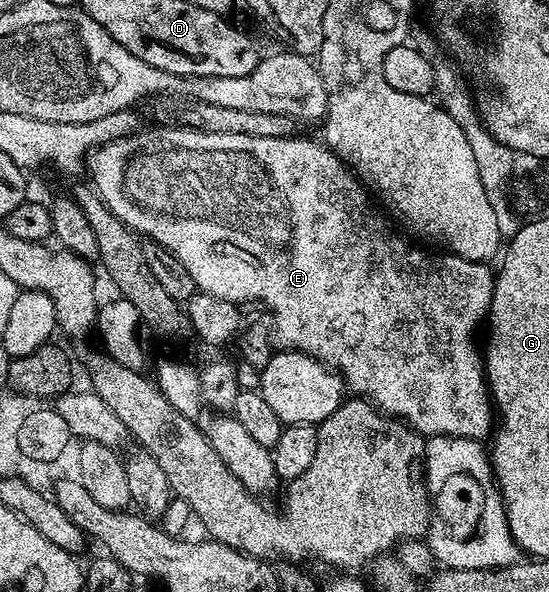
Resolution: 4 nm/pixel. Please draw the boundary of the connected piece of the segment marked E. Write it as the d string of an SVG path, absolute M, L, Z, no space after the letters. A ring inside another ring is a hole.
M157 124L154 127L154 130L138 129L136 134L128 134L126 138L117 138L105 146L98 146L91 158L92 185L122 224L144 236L150 243L156 243L172 253L183 264L183 268L190 272L200 293L238 304L262 302L273 313L271 326L275 331L276 341L281 341L280 345L284 349L298 350L319 359L344 378L346 387L356 397L373 403L381 413L404 422L409 429L429 438L470 440L485 440L494 433L495 407L485 376L483 350L480 345L477 347L477 329L480 326L482 329L483 323L488 319L489 305L493 299L495 270L492 265L460 258L459 255L448 252L433 252L437 254L429 255L427 251L412 246L407 239L400 238L389 227L390 219L375 205L370 191L361 179L320 141L312 142L309 138L297 138L298 136L264 138L208 134L176 124Z

